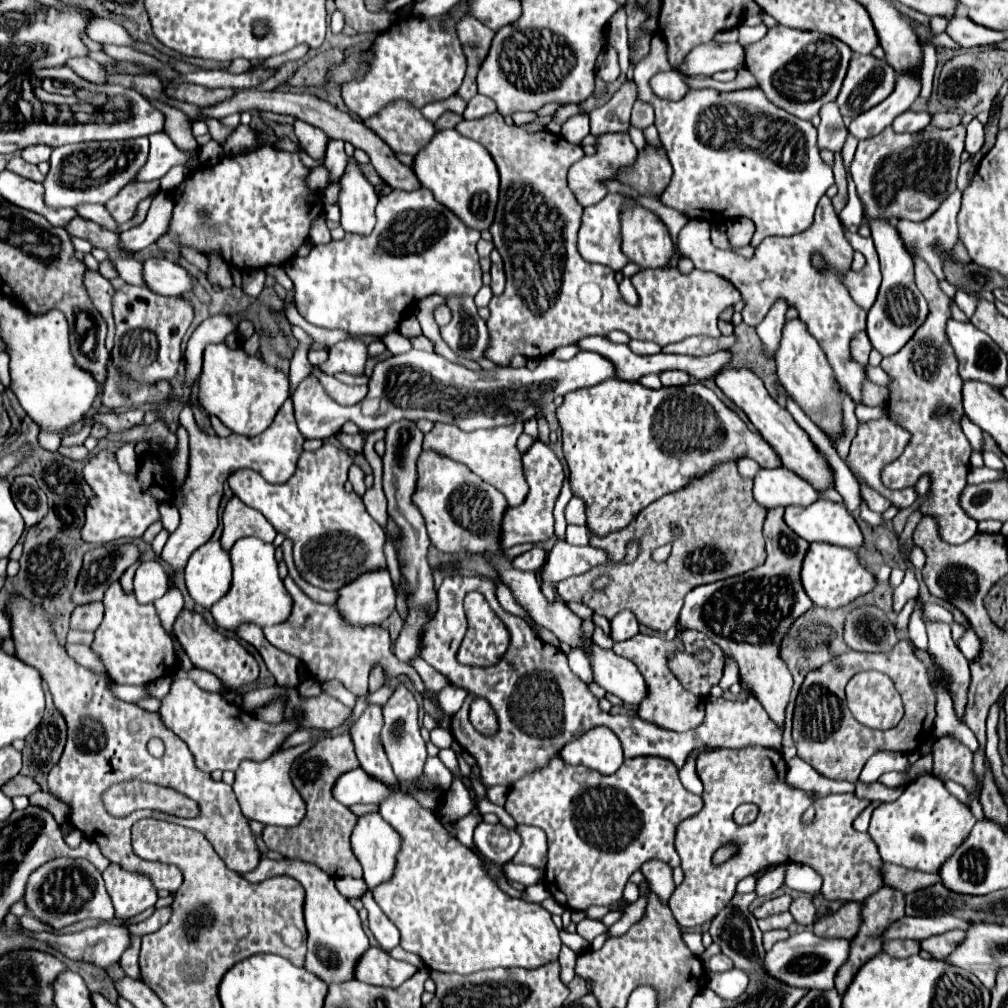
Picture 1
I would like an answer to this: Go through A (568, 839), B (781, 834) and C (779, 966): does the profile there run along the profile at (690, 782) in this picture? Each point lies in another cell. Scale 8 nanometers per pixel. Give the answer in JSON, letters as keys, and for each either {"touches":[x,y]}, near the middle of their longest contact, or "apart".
{"A":{"touches":[685,786]},"B":{"touches":[696,768]},"C":"apart"}

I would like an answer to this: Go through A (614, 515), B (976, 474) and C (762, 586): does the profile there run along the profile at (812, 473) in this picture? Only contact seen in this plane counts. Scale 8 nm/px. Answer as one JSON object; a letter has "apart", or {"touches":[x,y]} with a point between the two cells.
{"A":{"touches":[770,446]},"B":"apart","C":"apart"}

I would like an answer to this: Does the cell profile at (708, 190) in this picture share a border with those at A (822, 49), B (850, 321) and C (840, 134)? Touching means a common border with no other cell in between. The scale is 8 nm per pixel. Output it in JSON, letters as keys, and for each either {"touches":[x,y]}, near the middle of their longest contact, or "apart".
{"A":{"touches":[781,107]},"B":{"touches":[800,231]},"C":{"touches":[817,139]}}

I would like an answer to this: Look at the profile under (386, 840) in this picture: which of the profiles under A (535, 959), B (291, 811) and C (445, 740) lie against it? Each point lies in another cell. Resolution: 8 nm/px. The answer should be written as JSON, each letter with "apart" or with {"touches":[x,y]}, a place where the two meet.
{"A":{"touches":[399,849]},"B":"apart","C":"apart"}

